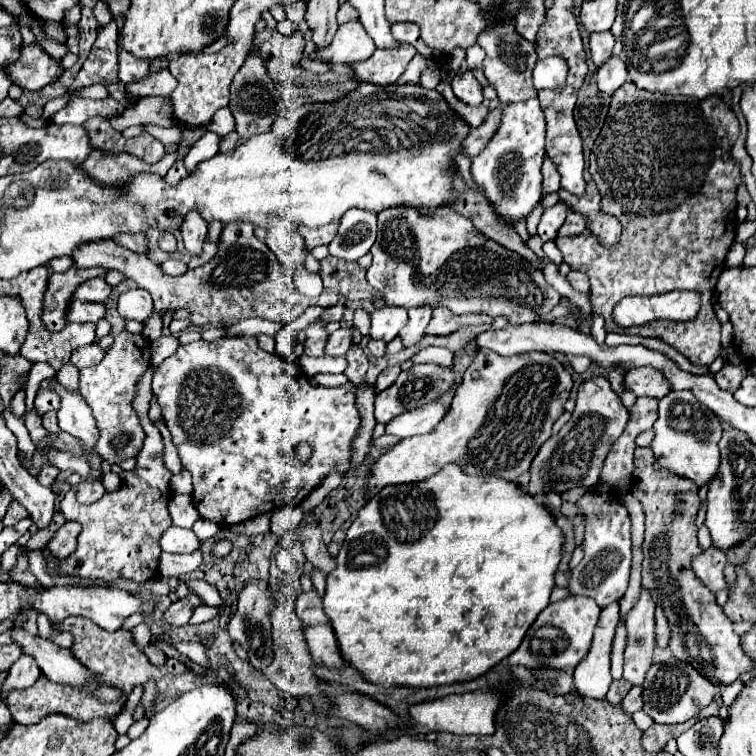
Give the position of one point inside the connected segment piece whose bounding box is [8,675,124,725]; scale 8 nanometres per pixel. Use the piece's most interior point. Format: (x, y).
(29, 705)

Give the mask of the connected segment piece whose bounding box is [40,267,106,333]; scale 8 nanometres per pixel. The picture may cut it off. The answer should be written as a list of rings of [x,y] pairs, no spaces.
[[[71,267],[66,273],[52,273],[48,279],[48,289],[44,293],[42,301],[42,323],[50,333],[56,333],[64,329],[64,313],[68,307],[68,301],[72,299],[76,287],[84,283],[86,279],[92,279],[96,275],[104,275],[101,267],[77,268]]]

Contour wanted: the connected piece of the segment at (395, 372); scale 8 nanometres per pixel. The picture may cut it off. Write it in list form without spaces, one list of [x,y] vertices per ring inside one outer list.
[[[388,367],[388,369],[384,369],[384,371],[378,375],[378,379],[376,379],[376,391],[380,393],[380,391],[388,389],[388,387],[396,381],[398,375],[400,375],[400,367]]]

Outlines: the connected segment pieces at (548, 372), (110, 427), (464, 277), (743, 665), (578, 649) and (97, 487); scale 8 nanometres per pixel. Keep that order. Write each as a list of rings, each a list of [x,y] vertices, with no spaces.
[[[478,349],[472,365],[464,373],[462,383],[456,387],[444,419],[430,433],[402,439],[388,453],[384,453],[372,465],[372,479],[368,481],[368,489],[374,493],[386,485],[416,483],[434,475],[448,463],[458,463],[470,475],[494,475],[506,481],[516,481],[524,471],[530,469],[532,457],[536,457],[542,443],[550,439],[550,429],[564,413],[564,403],[574,383],[564,365],[534,363],[536,361],[528,361],[528,357],[502,357],[490,349]]]
[[[122,331],[114,337],[112,347],[106,351],[104,359],[98,365],[80,369],[80,393],[92,407],[92,415],[100,429],[100,437],[94,445],[94,451],[108,461],[110,465],[118,465],[128,457],[136,457],[144,443],[144,429],[136,411],[132,409],[132,401],[136,397],[138,381],[146,373],[150,365],[150,343],[142,335],[134,335]]]
[[[392,207],[378,215],[378,225],[380,233],[376,245],[372,245],[370,249],[374,259],[366,273],[366,279],[378,293],[382,293],[386,305],[400,305],[406,309],[434,305],[446,307],[456,315],[506,315],[512,325],[520,325],[528,321],[538,321],[542,315],[550,313],[560,301],[560,293],[546,283],[540,269],[536,269],[524,257],[482,235],[468,217],[456,213],[452,207],[444,207],[432,217],[424,217],[410,207]]]
[[[636,447],[634,453],[634,475],[632,475],[632,495],[642,503],[644,515],[646,515],[646,533],[642,543],[642,587],[652,593],[652,601],[656,607],[664,609],[664,615],[670,623],[670,651],[676,659],[690,663],[694,669],[698,669],[704,677],[730,685],[734,679],[738,679],[744,671],[750,671],[754,667],[754,661],[744,655],[740,647],[740,635],[734,633],[732,621],[724,615],[724,611],[718,607],[716,597],[710,593],[710,589],[692,573],[692,557],[700,555],[704,549],[700,547],[696,533],[696,515],[698,515],[698,489],[688,481],[686,477],[672,477],[672,473],[664,473],[664,469],[656,469],[656,457],[650,447]]]
[[[570,595],[558,603],[550,603],[538,619],[530,625],[520,647],[506,659],[508,665],[524,665],[530,671],[538,669],[558,669],[574,671],[574,667],[588,655],[592,645],[592,635],[600,619],[600,607],[588,597]]]
[[[90,471],[88,481],[80,481],[76,499],[78,499],[82,505],[90,505],[92,501],[100,501],[100,497],[104,495],[104,487],[102,487],[102,483],[98,481],[98,477],[100,477],[100,471]]]

